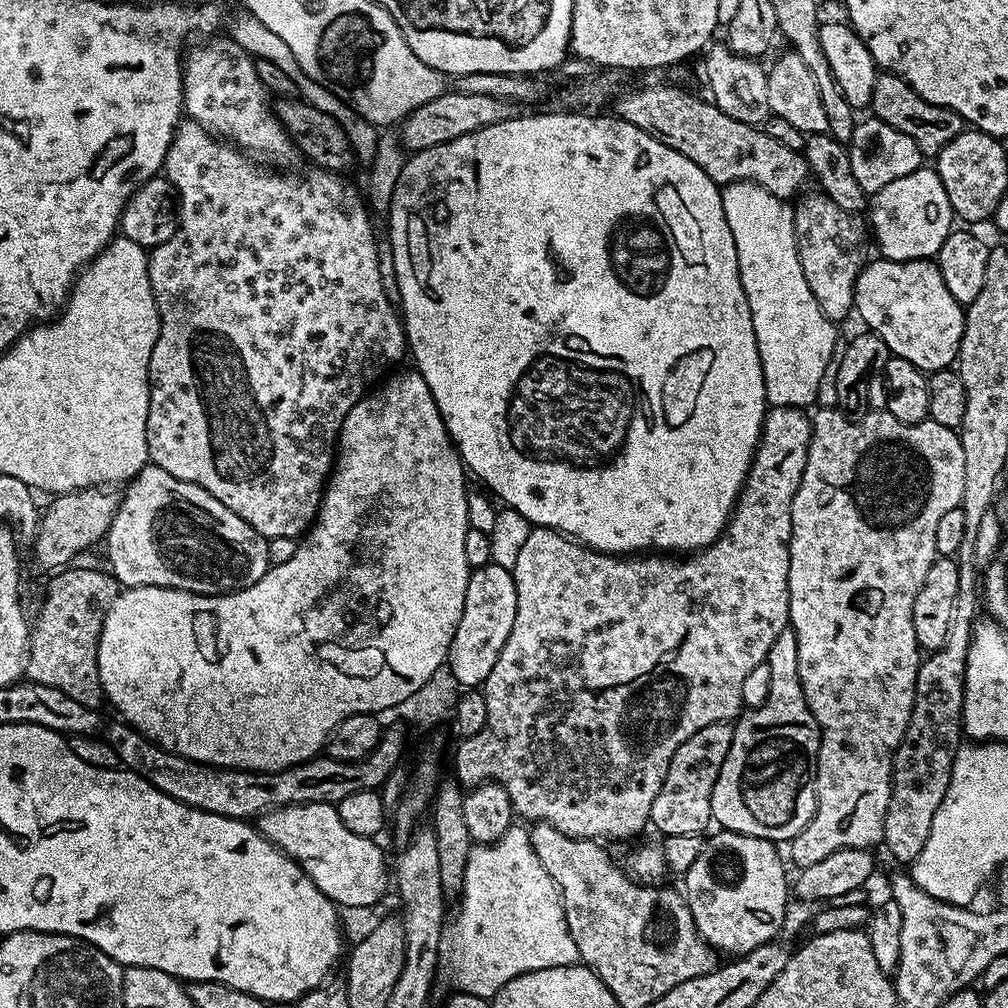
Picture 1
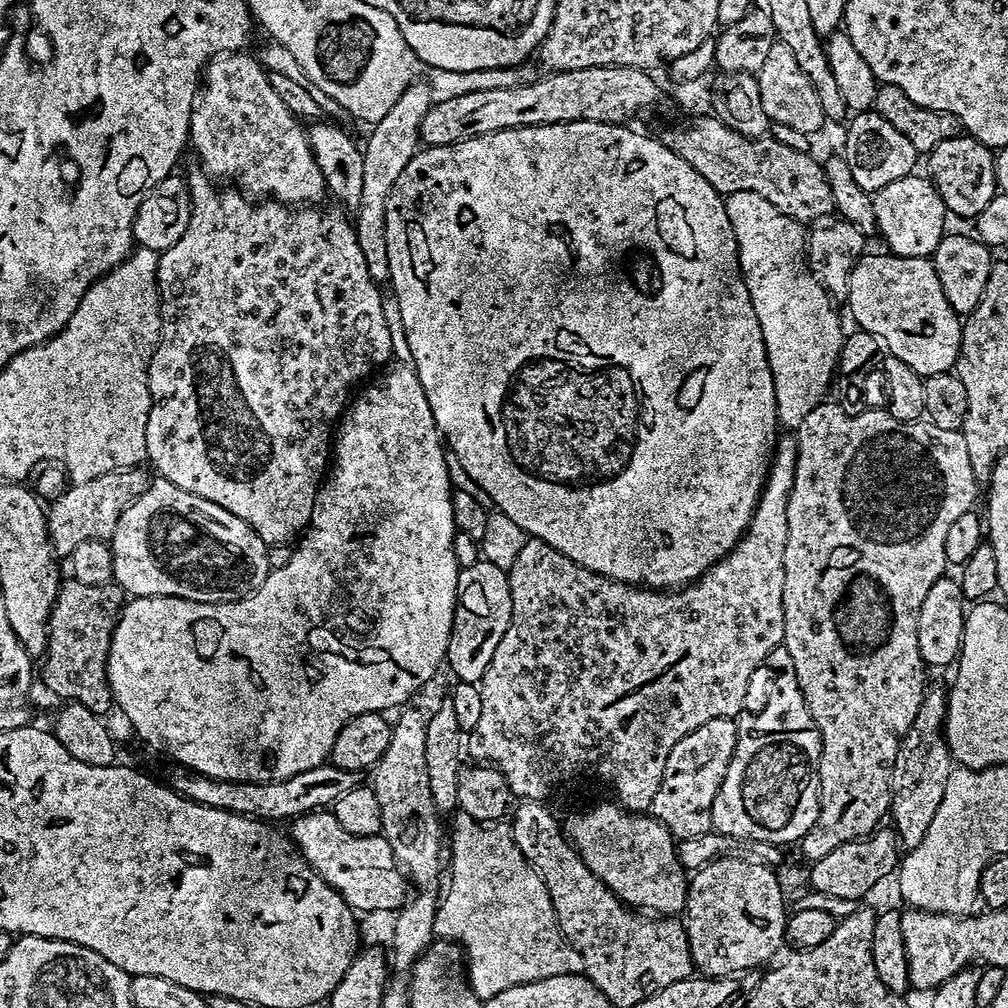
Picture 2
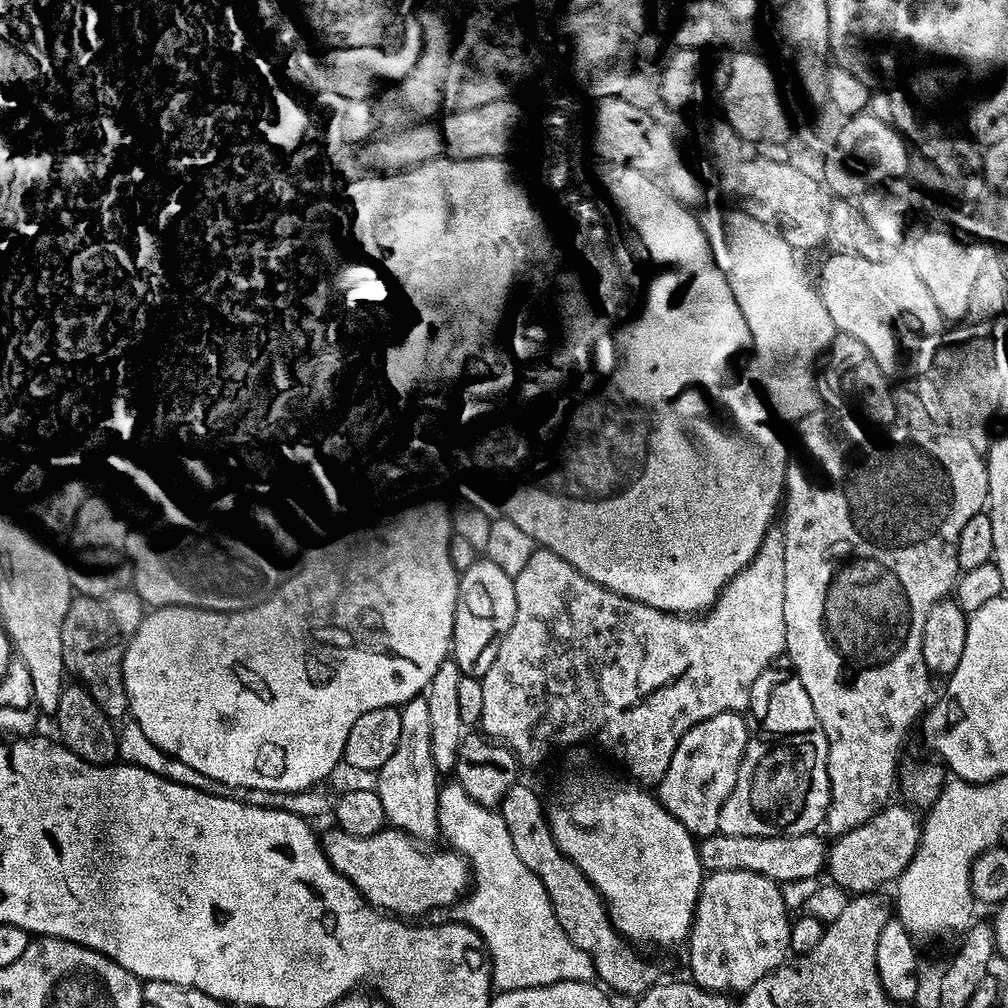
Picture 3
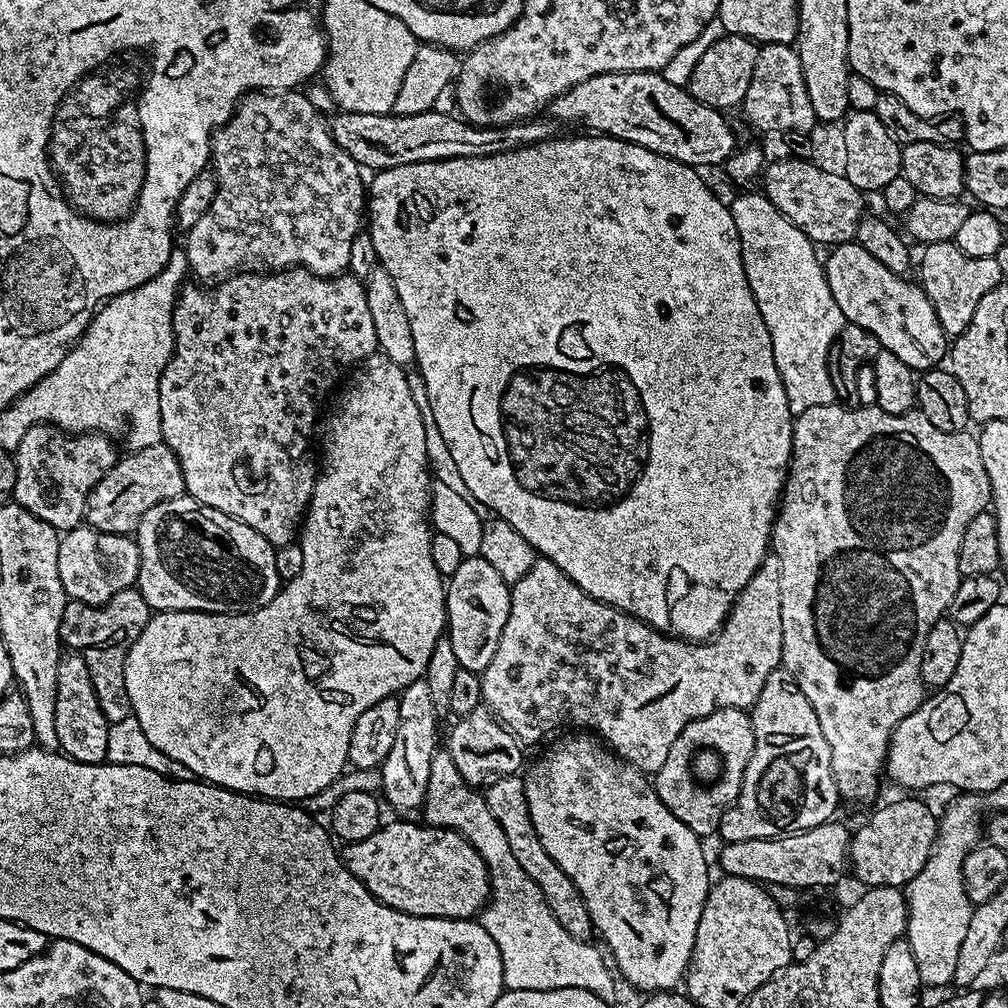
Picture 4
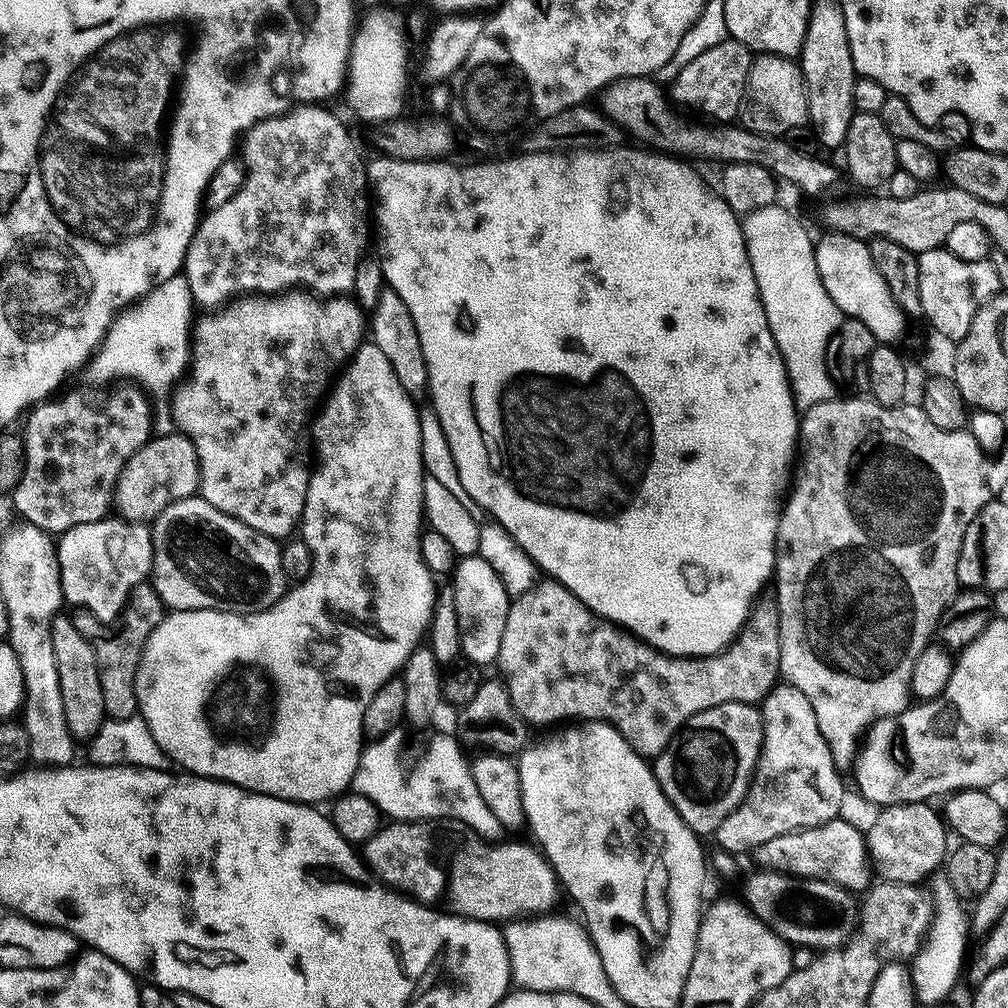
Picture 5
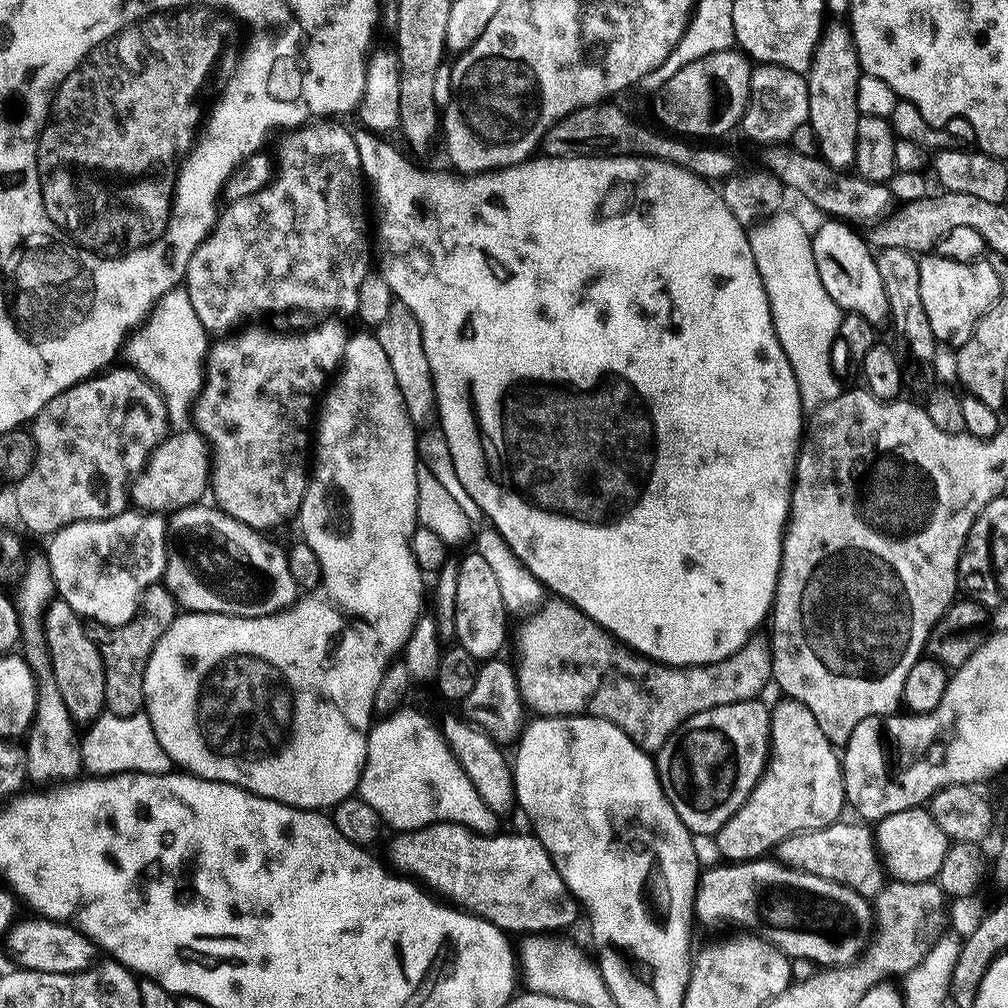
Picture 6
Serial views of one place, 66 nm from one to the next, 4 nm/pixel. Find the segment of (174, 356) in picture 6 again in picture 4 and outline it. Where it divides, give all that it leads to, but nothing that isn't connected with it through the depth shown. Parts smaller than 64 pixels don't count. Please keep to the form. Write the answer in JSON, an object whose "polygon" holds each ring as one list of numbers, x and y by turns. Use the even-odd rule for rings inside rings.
{"polygon":[[173,251,168,264,161,272,154,274,154,278,134,290,126,290,105,300,89,322,84,335,73,344,60,365,46,378,39,380,29,392,8,405,6,419,9,441,20,440,26,435,26,430,35,424,55,424,66,432,103,432,105,436,113,438,125,435,124,440,129,444,127,447,134,452,161,443,160,379,176,347,176,336,172,333,172,312,176,308,178,289,185,283,184,272,186,276,188,271,187,251]]}

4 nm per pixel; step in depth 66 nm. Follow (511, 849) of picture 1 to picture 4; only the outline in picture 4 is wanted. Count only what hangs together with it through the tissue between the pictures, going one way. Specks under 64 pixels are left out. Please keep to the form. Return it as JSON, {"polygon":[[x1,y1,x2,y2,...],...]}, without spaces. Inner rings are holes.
{"polygon":[[438,750,430,762,430,786,426,790,422,815,428,819,425,821,429,825,437,828,453,828,454,831,461,832,474,846,474,850,478,850,478,854,488,867,490,899,479,913,478,923,488,931,490,938,494,938,494,942,498,946,498,954,502,958,505,989,577,988,578,990,590,990,603,1000,615,1001,617,977,614,975,605,953,599,947,596,949,592,942,580,940,574,934,570,934,558,922,558,918,554,918,550,906,540,893,540,887,528,877,526,870,522,870,522,866,518,866,518,858,514,858,514,854,510,850,510,842,506,842,506,834,502,834,502,826,498,826,498,818,494,818,494,814,490,814,490,806,486,806,483,795,473,785,464,783,462,774,458,774,458,766,454,766,454,758,450,758,450,754,446,750]]}

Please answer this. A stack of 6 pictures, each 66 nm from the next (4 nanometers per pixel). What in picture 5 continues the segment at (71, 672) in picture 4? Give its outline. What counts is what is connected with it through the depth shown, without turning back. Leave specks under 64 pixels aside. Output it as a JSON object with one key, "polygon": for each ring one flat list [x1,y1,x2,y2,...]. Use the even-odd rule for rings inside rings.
{"polygon":[[57,614,52,620,54,662,58,666,58,690,62,690,62,711,72,739,91,742,106,721,100,667,96,661,93,641,81,635,72,622,72,616]]}

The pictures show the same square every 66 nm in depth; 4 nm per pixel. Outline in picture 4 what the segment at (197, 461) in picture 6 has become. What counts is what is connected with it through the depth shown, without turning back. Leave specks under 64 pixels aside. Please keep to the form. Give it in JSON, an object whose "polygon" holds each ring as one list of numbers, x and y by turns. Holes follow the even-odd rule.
{"polygon":[[161,442,146,446,137,452,129,451,127,455,121,455,116,465,102,478,102,482,90,490,84,507,87,527,97,528,99,532,132,534,135,533,142,514,146,514,150,506,158,506,158,502,185,495,182,466,174,450,170,450,167,444]]}

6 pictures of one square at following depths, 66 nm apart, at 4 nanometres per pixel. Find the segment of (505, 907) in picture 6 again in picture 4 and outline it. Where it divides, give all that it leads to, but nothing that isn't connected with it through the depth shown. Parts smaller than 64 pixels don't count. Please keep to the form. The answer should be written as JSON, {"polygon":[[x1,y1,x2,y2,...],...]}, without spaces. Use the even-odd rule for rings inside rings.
{"polygon":[[396,818,393,824,385,823,377,832,370,834,370,838,347,845,343,849,342,859,350,874,354,874,354,878,358,878,358,882,362,882,376,900,399,912,411,916,441,916,447,920,475,917,490,899,488,867,478,850,474,850,470,841,453,828,419,828,408,820,411,819]]}

